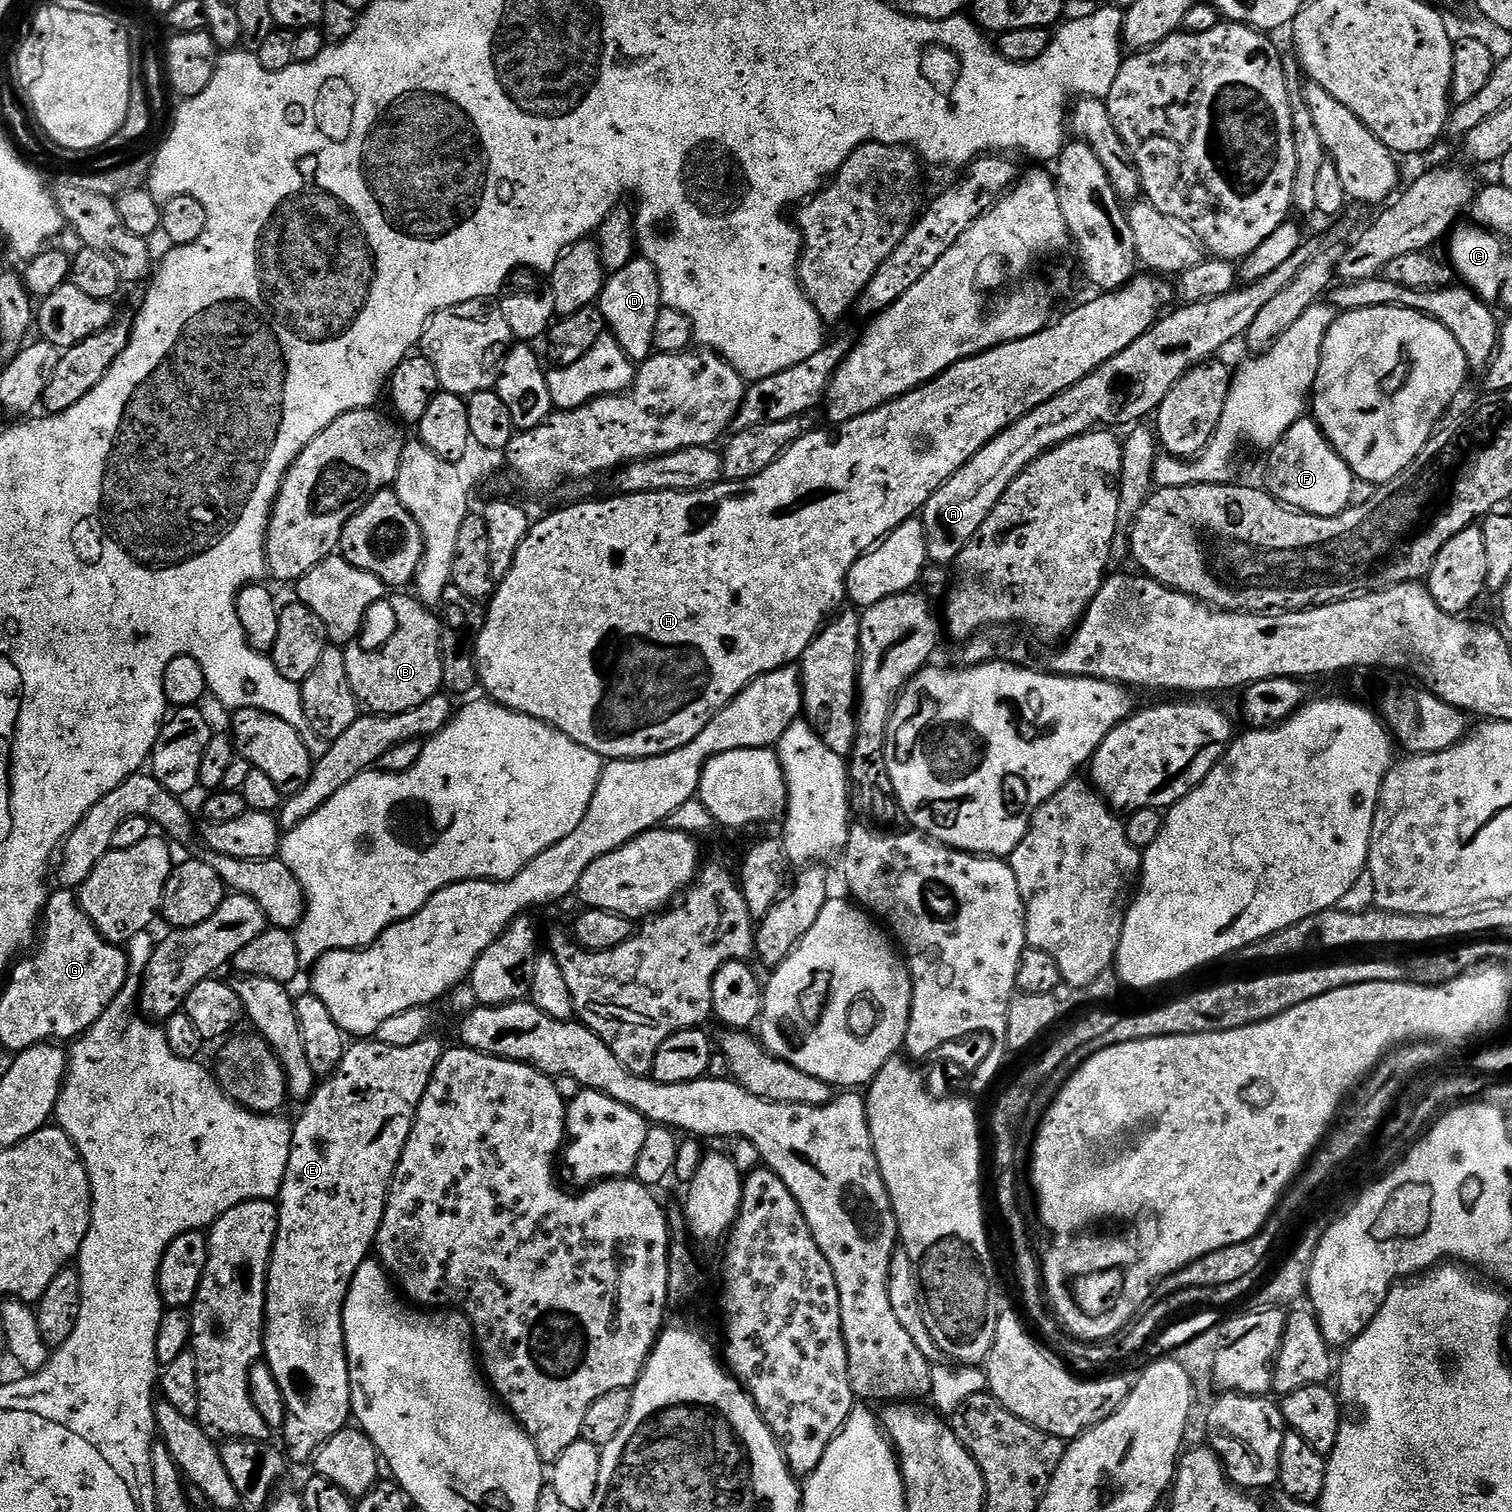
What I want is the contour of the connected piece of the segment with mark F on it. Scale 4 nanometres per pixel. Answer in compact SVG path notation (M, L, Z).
M1302 418L1282 434L1282 438L1267 453L1268 469L1264 472L1263 487L1281 504L1288 505L1298 512L1309 512L1312 516L1336 516L1339 512L1344 512L1353 503L1352 484L1354 477L1348 469L1348 463L1337 454L1324 437L1315 420Z

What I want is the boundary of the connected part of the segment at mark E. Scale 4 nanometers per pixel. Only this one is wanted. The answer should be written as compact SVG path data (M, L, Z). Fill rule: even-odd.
M429 1034L423 1040L414 1042L414 1046L386 1046L375 1038L364 1038L359 1042L349 1043L345 1047L344 1057L336 1071L312 1093L312 1096L303 1105L304 1113L292 1124L290 1158L278 1197L280 1225L276 1241L272 1247L272 1260L268 1264L268 1300L264 1303L264 1356L267 1363L274 1366L276 1381L282 1390L282 1398L286 1402L288 1416L284 1419L282 1429L285 1444L283 1447L291 1459L293 1456L296 1460L311 1461L329 1436L338 1434L343 1428L349 1427L352 1416L353 1386L348 1373L348 1352L344 1348L344 1303L346 1302L346 1294L350 1290L350 1282L354 1278L354 1274L358 1274L358 1266L362 1266L362 1262L369 1259L370 1253L373 1251L376 1236L382 1226L384 1211L388 1205L388 1193L392 1190L392 1179L396 1173L398 1162L402 1158L402 1150L410 1138L410 1130L416 1121L416 1111L422 1102L422 1094L426 1094L426 1086L430 1082L438 1062L444 1057L446 1044L440 1040L435 1040L434 1037L435 1035Z

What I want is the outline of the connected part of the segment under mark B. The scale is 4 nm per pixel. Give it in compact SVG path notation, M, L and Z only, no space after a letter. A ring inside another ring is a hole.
M411 595L396 600L396 629L377 652L367 652L360 642L344 648L346 674L361 709L377 716L393 716L414 706L422 706L444 688L442 674L442 646L440 634L442 620L431 607L420 603Z

